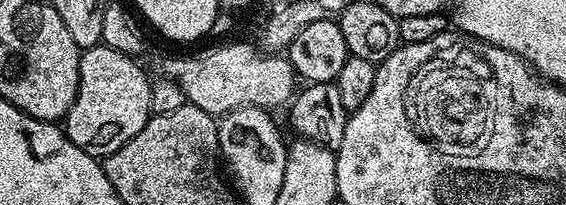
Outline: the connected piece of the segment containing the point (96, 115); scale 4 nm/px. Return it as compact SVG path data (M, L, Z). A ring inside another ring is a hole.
M103 43L83 50L80 55L80 82L78 83L78 95L76 101L70 107L67 117L62 122L62 128L67 133L68 138L82 151L86 151L90 156L103 159L109 157L118 147L125 145L152 116L150 107L150 91L152 81L144 74L141 62L135 57L127 57L122 51L114 51L114 47Z

